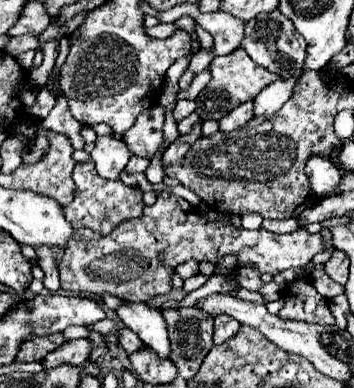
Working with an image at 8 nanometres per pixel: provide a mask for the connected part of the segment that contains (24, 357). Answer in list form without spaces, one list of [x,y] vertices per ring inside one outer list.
[[[58,332],[54,336],[34,336],[34,340],[26,340],[26,344],[22,344],[22,348],[18,350],[16,362],[42,362],[42,358],[46,358],[46,354],[50,354],[64,342],[66,340],[64,340],[62,332]]]

